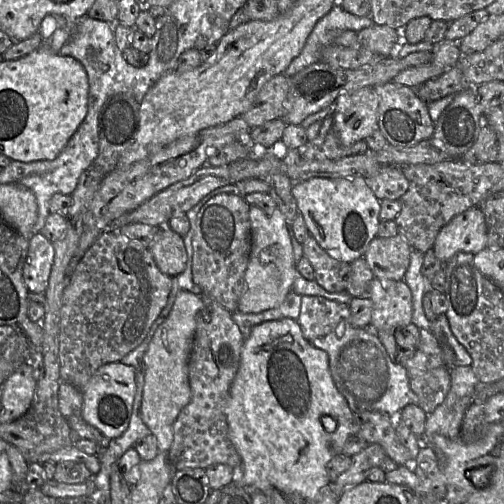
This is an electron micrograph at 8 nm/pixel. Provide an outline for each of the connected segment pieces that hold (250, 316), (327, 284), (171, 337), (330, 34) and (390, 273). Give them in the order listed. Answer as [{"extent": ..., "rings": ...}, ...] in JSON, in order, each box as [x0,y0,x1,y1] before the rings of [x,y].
[{"extent":[232,292,417,419],"rings":[[[290,292],[283,303],[276,308],[260,313],[232,313],[232,319],[238,326],[244,340],[250,336],[254,326],[263,322],[281,320],[283,318],[297,320],[303,336],[313,346],[327,353],[330,373],[334,384],[338,391],[344,396],[349,408],[354,413],[377,411],[394,419],[408,404],[417,405],[417,396],[411,390],[410,378],[407,370],[390,359],[385,347],[378,339],[376,332],[372,329],[356,328],[351,324],[351,312],[348,304],[328,300],[321,296],[299,295]]]},{"extent":[302,235,351,292],"rings":[[[311,235],[302,246],[303,256],[314,269],[315,281],[328,292],[345,292],[350,281],[351,265],[331,257]]]},{"extent":[142,291,202,452],"rings":[[[180,291],[165,321],[158,327],[144,355],[145,384],[142,397],[142,420],[157,438],[159,452],[168,452],[173,442],[173,426],[180,411],[190,402],[189,357],[196,334],[202,298]]]},{"extent":[283,2,374,77],"rings":[[[339,2],[323,16],[314,26],[300,54],[283,72],[288,77],[300,70],[321,61],[323,49],[333,44],[335,38],[343,31],[359,32],[374,24],[370,16],[356,16],[345,11]]]},{"extent":[364,234,412,281],"rings":[[[400,234],[390,238],[376,236],[364,258],[375,278],[397,281],[404,279],[412,250]]]}]

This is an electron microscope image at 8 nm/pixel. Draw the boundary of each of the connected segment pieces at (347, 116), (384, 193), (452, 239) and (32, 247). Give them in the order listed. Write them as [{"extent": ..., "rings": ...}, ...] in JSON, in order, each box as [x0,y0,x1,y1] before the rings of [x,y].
[{"extent":[332,87,379,146],"rings":[[[373,87],[340,95],[332,113],[334,131],[344,146],[365,140],[378,129],[379,98]]]},{"extent":[366,166,409,200],"rings":[[[383,166],[383,168],[374,176],[366,179],[367,184],[372,189],[375,196],[381,200],[399,200],[408,190],[409,181],[402,174],[401,167]]]},{"extent":[433,206,487,263],"rings":[[[481,206],[453,217],[439,232],[433,250],[445,263],[459,252],[475,255],[487,247],[487,226]]]},{"extent":[23,233,54,294],"rings":[[[35,233],[29,240],[29,250],[23,267],[23,280],[29,292],[45,294],[54,258],[53,243],[41,233]]]}]

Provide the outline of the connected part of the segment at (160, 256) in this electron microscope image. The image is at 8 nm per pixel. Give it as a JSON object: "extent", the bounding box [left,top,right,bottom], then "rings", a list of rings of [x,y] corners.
{"extent":[150,227,187,277],"rings":[[[160,227],[150,246],[156,265],[164,274],[175,277],[181,274],[187,263],[184,237],[170,227]]]}

